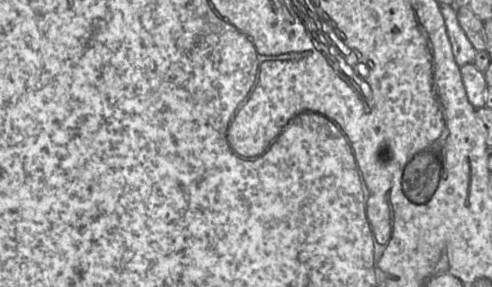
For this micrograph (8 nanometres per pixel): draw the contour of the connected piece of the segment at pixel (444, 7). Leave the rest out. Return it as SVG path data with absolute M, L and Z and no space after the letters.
M440 4L452 53L459 67L473 63L476 49L473 47L457 19L457 8L447 4Z

